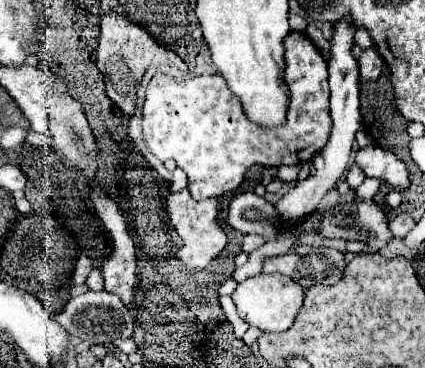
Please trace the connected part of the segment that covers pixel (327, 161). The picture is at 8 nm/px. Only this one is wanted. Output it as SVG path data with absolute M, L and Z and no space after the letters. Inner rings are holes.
M344 16L342 20L338 20L334 24L334 32L330 38L330 52L328 52L328 72L330 72L330 114L334 120L332 132L330 132L330 140L324 146L324 150L320 152L320 156L316 154L316 158L312 158L316 172L298 182L288 194L284 194L280 198L280 202L276 204L276 218L280 222L280 234L290 234L298 224L302 224L308 216L314 214L318 202L326 196L328 190L332 190L338 180L344 176L348 162L350 162L350 148L354 144L354 134L362 128L362 116L360 116L360 68L358 68L358 60L352 56L352 48L354 48L354 20L352 16Z

